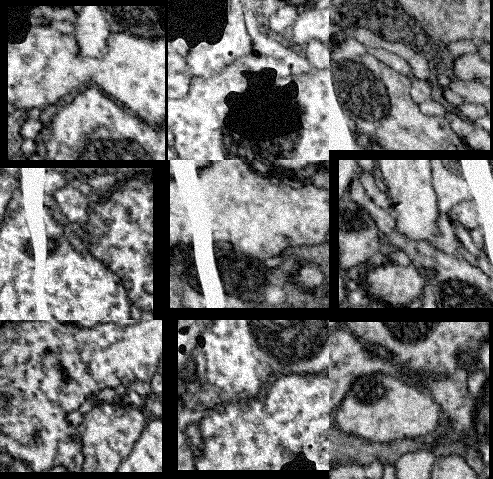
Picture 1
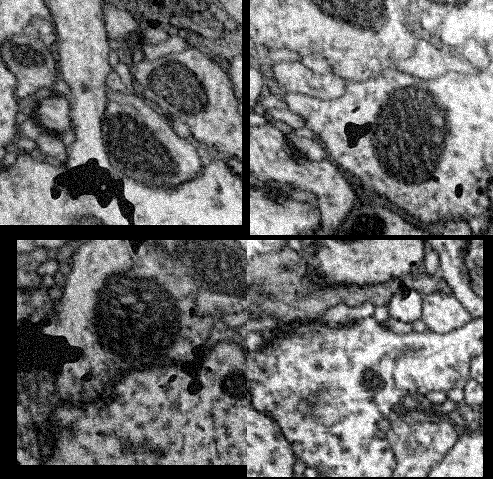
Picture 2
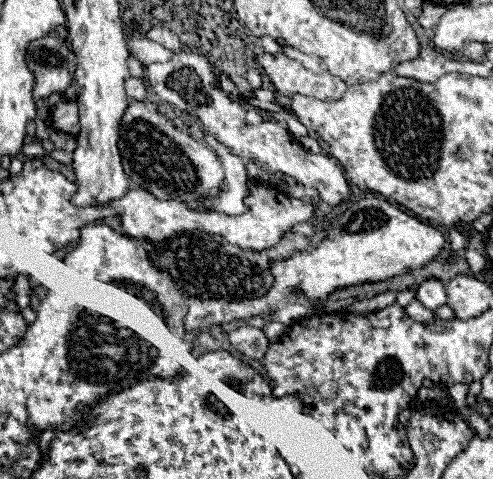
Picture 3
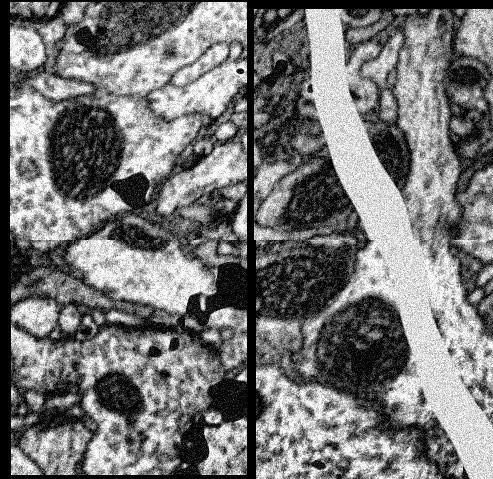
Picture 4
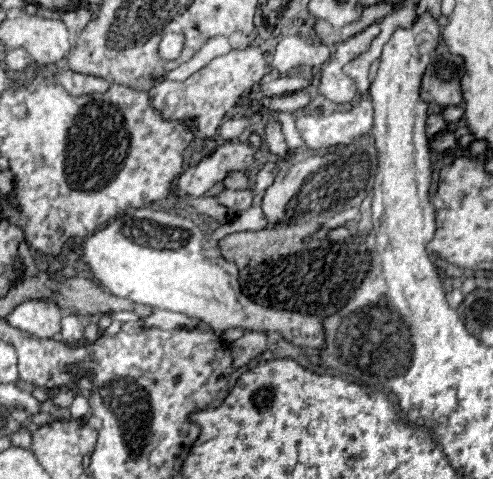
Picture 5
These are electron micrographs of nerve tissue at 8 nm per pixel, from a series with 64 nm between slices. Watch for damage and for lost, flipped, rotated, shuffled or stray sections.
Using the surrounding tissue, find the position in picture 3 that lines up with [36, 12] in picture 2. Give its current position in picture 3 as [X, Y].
[53, 13]

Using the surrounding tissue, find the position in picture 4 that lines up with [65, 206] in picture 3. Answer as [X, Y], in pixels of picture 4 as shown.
[462, 214]

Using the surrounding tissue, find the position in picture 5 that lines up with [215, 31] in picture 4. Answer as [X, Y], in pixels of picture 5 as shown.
[213, 27]

